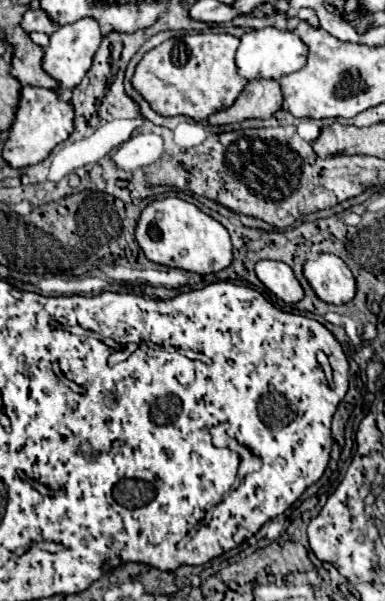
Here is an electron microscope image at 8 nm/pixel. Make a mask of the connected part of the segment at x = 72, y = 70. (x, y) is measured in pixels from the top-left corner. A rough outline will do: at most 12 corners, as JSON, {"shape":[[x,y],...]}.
{"shape":[[92,18],[50,36],[42,66],[60,90],[80,84],[104,34]]}

